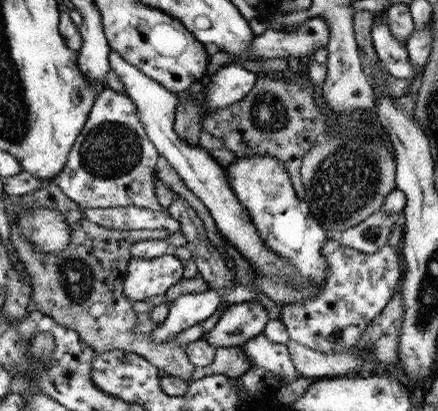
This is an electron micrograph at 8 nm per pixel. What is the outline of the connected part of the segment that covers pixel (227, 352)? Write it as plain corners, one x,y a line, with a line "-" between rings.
241,346
215,347
214,359
211,366
196,367
192,379
198,380
213,374
225,374
227,377
239,377
251,369
251,361

